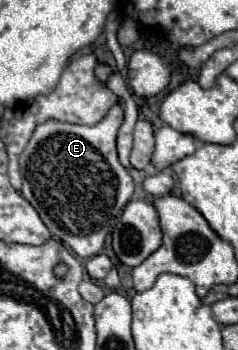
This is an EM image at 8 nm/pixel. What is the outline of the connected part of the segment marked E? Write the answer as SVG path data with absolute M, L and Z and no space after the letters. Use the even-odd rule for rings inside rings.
M114 105L108 111L106 119L102 119L94 127L46 121L36 127L26 149L20 153L20 173L24 179L20 189L22 197L30 201L30 205L38 211L48 231L82 259L90 259L100 253L108 231L114 227L118 215L122 213L124 205L130 201L134 193L134 181L130 173L118 163L118 155L116 155L116 133L120 123L122 123L120 105Z

